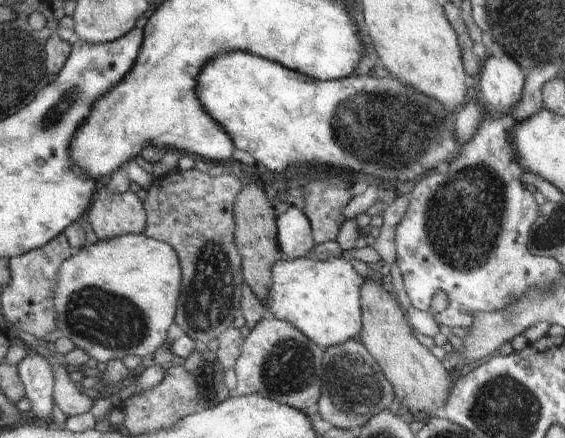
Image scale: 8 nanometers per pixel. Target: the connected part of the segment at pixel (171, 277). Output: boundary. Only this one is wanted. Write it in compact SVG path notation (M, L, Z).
M145 232L142 234L126 234L126 236L120 236L120 238L112 238L112 240L100 240L96 244L80 249L78 254L74 255L72 259L66 260L65 264L62 264L60 280L58 280L56 310L60 332L99 362L110 364L112 360L122 360L122 358L126 358L130 354L141 356L145 362L149 362L153 356L152 354L156 354L156 350L160 350L163 347L162 345L166 343L168 332L170 332L172 324L176 322L178 308L181 304L182 290L184 289L184 266L184 261L174 246L149 237Z

